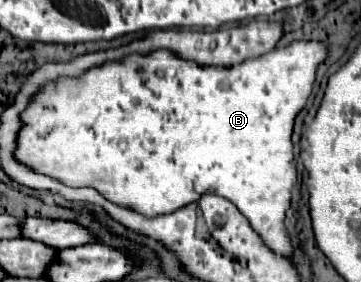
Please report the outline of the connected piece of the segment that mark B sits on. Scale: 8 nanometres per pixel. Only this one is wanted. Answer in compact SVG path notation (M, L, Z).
M295 41L289 47L283 49L273 49L257 59L249 59L245 63L239 63L235 67L229 69L215 69L215 67L199 67L195 63L183 61L179 57L175 57L171 51L161 49L159 53L151 53L147 57L143 55L131 55L125 57L117 63L107 63L99 69L89 69L83 77L79 79L61 79L55 85L47 85L39 97L35 95L33 101L29 103L29 107L23 113L23 129L17 137L17 159L27 163L33 171L37 173L45 173L49 177L55 177L59 181L63 181L65 185L71 187L83 187L83 185L91 185L97 191L101 191L107 199L131 207L143 215L159 215L159 213L171 213L177 211L179 207L198 201L199 194L195 191L193 183L195 179L201 179L203 183L215 183L215 193L229 199L237 209L249 219L249 223L253 225L253 229L261 235L263 241L267 241L265 245L269 249L273 249L275 253L281 255L291 255L293 253L293 245L283 229L283 219L285 219L285 211L289 207L291 201L291 189L295 185L295 165L291 163L293 159L293 147L291 147L291 131L293 131L293 121L295 115L303 109L309 93L311 93L311 85L315 79L315 69L317 65L327 57L327 47L323 43L315 43L315 41Z

